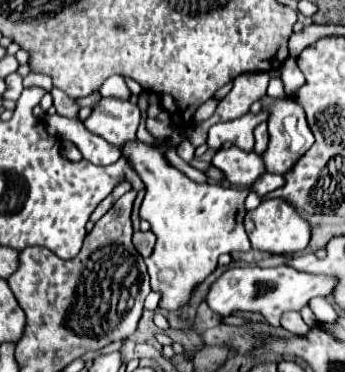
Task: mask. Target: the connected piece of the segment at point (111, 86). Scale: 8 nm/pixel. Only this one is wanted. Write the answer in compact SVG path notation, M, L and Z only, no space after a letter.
M109 77L105 83L103 83L103 87L101 87L101 95L103 97L109 97L109 95L115 95L115 93L119 93L121 91L121 77Z

